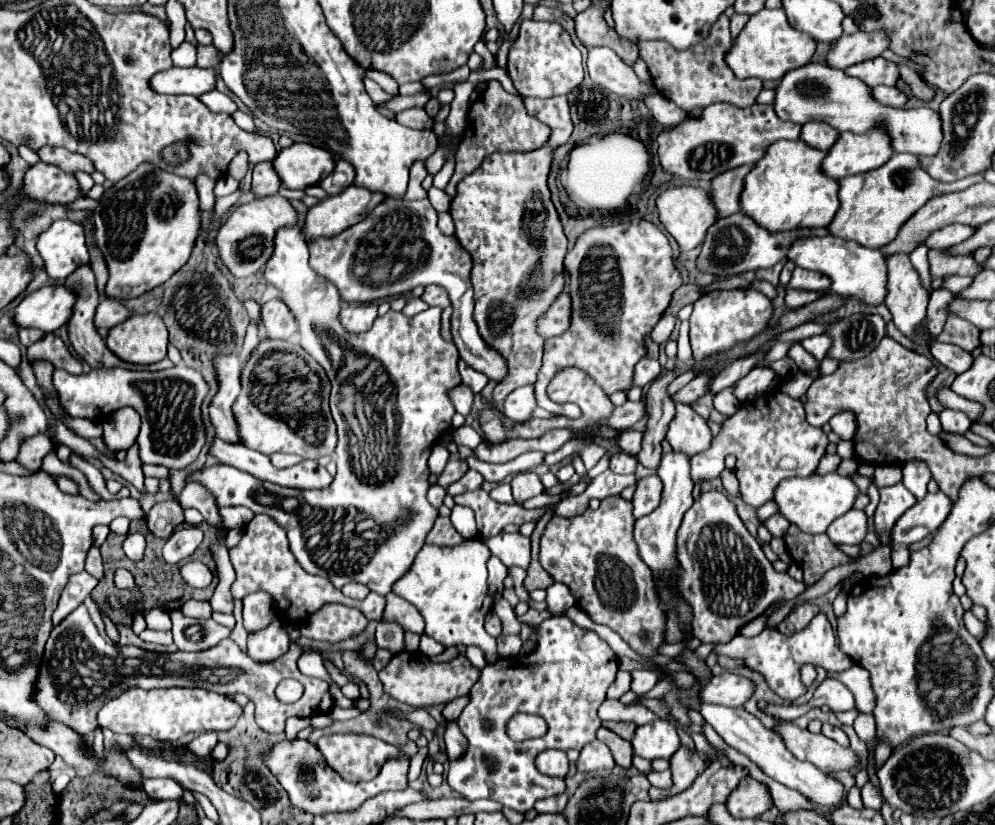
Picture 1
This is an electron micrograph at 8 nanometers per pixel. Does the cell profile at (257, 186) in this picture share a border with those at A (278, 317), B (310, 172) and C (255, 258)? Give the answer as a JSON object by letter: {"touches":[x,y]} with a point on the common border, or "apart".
{"A":"apart","B":{"touches":[275,172]},"C":{"touches":[267,195]}}

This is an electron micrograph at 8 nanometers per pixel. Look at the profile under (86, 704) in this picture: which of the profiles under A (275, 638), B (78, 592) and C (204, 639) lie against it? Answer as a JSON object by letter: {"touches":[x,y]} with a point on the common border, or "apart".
{"A":{"touches":[278,656]},"B":{"touches":[68,614]},"C":{"touches":[204,649]}}

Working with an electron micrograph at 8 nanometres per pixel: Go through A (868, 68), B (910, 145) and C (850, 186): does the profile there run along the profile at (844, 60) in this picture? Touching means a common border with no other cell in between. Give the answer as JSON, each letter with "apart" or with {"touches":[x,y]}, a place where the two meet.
{"A":{"touches":[862,61]},"B":{"touches":[834,67]},"C":"apart"}

